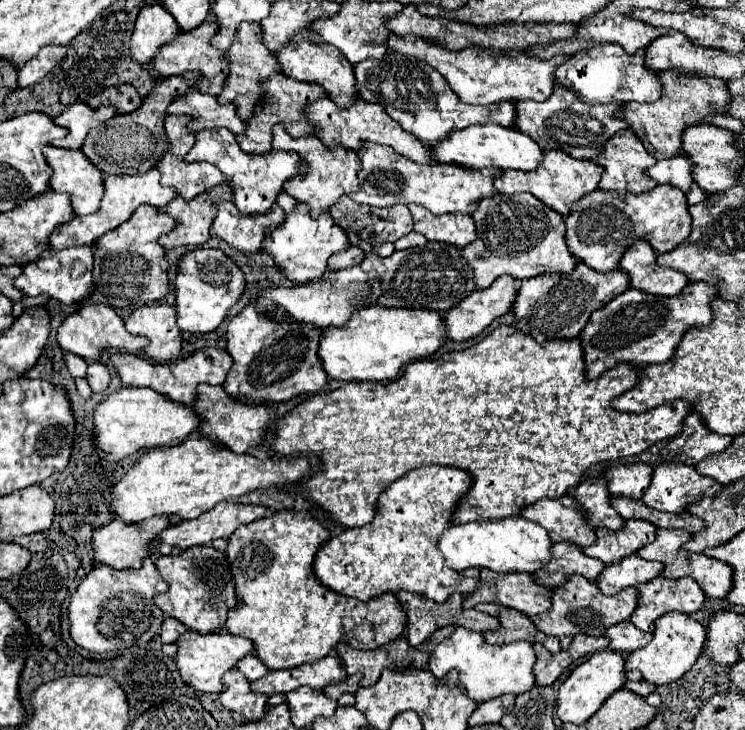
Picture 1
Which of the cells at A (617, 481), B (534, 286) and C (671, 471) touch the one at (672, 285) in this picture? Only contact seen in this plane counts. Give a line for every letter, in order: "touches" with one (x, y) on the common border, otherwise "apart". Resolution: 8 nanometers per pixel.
A: apart
B: touches (625, 274)
C: apart

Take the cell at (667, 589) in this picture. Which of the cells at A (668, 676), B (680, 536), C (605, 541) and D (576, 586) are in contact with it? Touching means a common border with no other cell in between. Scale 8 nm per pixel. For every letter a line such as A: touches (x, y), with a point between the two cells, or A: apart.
A: touches (669, 612)
B: touches (686, 576)
C: apart
D: touches (637, 603)

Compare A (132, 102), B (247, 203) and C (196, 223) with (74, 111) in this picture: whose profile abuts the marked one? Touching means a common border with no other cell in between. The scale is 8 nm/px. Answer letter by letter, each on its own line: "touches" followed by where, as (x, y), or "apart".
A: touches (90, 105)
B: apart
C: apart

